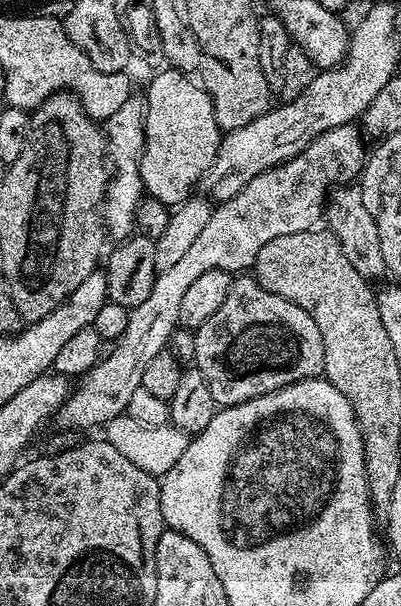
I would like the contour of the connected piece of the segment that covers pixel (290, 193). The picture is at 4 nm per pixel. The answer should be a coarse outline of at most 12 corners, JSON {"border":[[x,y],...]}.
{"border":[[338,126],[218,203],[130,307],[113,356],[78,379],[67,430],[126,414],[205,272],[250,271],[277,236],[316,229],[369,146]]}

